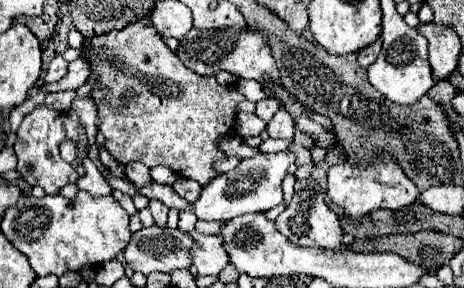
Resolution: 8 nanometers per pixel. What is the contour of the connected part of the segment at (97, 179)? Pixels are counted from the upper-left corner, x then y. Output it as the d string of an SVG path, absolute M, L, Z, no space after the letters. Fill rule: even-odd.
M88 156L83 161L83 166L86 169L86 174L79 177L75 184L81 190L86 190L92 196L106 196L112 193L112 188L104 179L99 170L94 166L94 163L88 159Z

